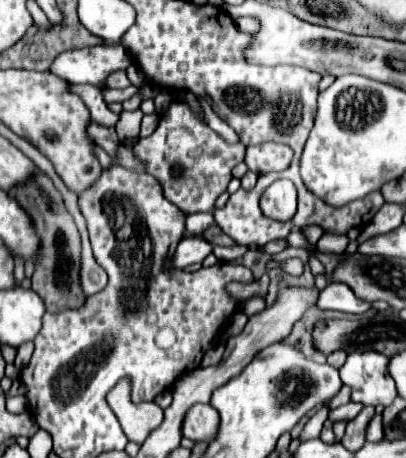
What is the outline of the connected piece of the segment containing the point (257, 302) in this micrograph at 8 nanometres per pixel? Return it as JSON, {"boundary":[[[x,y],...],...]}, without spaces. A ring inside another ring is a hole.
{"boundary":[[[252,297],[241,304],[242,311],[252,317],[254,314],[261,312],[266,307],[266,300],[262,297]]]}

